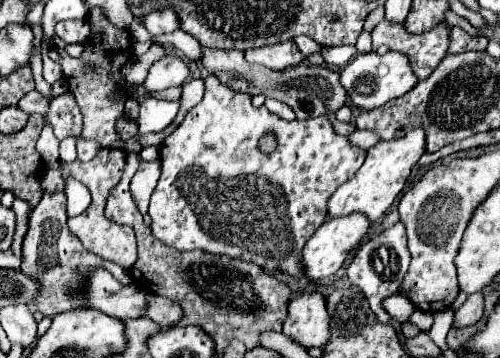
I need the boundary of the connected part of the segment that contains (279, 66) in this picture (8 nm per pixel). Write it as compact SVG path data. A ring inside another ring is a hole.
M294 40L280 42L276 46L262 46L262 48L252 48L244 52L246 60L252 64L264 64L274 70L284 70L290 66L298 66L300 62L306 60L306 56L298 50Z

